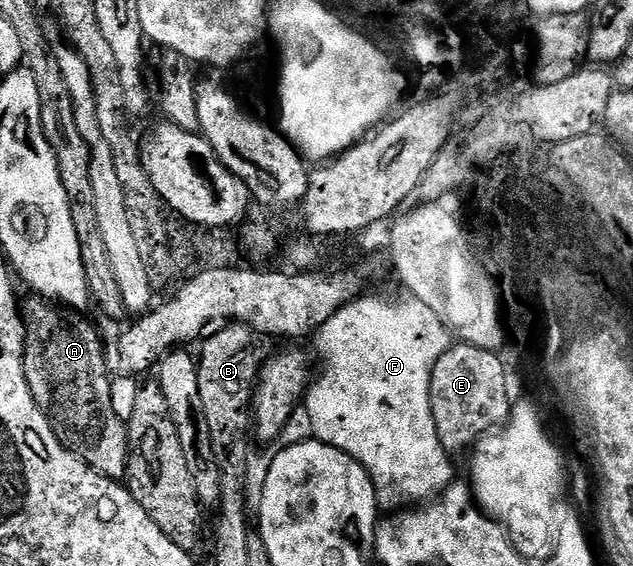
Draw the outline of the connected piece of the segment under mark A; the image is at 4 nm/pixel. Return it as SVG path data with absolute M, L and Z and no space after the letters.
M41 299L24 302L25 318L25 354L23 355L23 371L27 379L27 387L31 387L31 395L35 395L35 403L49 417L55 435L77 457L89 464L91 469L99 471L105 477L124 478L125 467L129 458L129 435L126 422L115 415L111 403L111 387L113 382L105 361L105 347L100 334L89 325L69 325L56 313L52 304Z

